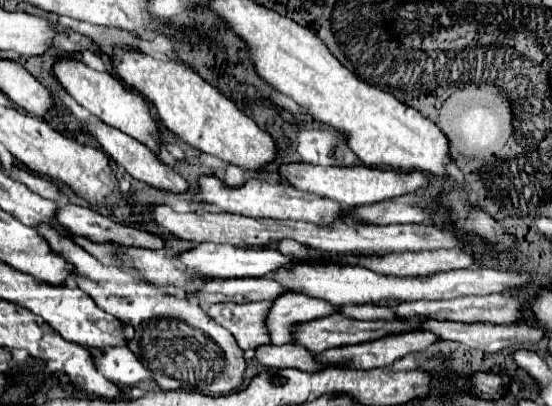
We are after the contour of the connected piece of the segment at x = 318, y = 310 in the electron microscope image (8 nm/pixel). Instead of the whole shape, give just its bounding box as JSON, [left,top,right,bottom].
[266,292,342,344]

